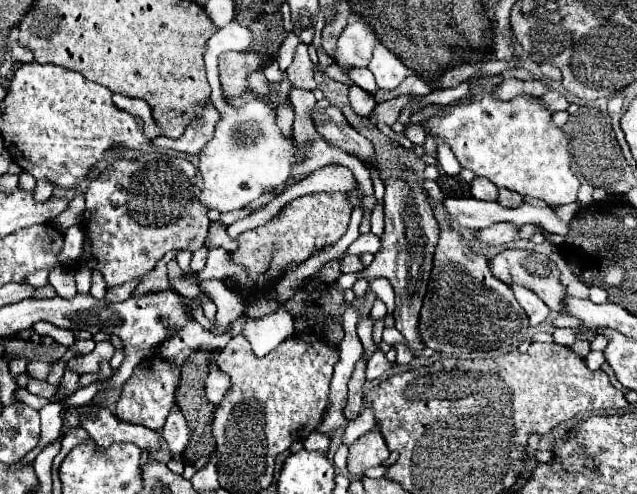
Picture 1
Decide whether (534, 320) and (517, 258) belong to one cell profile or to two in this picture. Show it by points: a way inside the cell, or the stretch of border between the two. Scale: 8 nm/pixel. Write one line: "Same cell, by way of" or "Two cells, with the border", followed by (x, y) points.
Two cells, with the border (511, 286), (520, 285), (521, 287), (526, 287), (527, 289), (530, 289), (533, 293), (536, 293), (545, 302), (545, 305), (552, 309), (553, 314)

